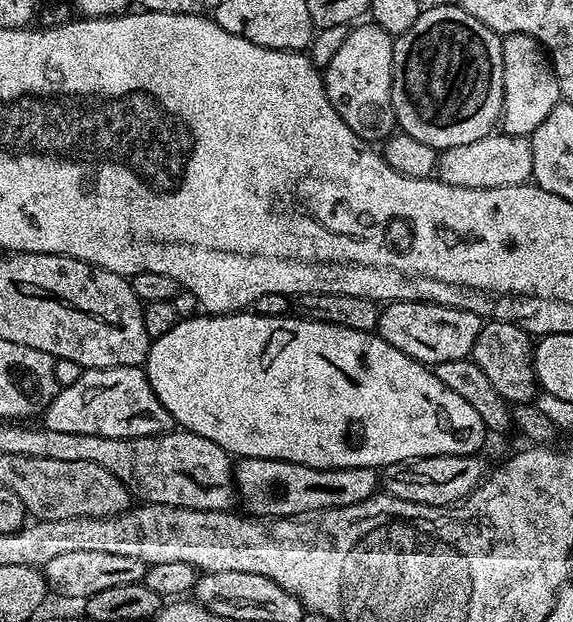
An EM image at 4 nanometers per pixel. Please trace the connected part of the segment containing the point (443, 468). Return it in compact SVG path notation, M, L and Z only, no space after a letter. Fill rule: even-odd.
M422 456L387 464L379 472L382 491L405 502L417 502L434 508L454 506L467 499L485 479L483 464L474 456Z

